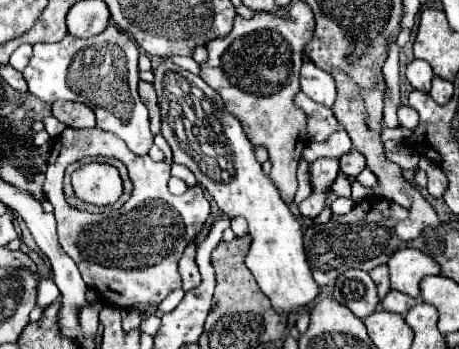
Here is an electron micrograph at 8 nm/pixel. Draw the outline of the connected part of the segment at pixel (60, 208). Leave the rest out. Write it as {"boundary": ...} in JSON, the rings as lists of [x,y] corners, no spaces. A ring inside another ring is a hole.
{"boundary":[[[67,127],[53,139],[47,165],[43,191],[55,207],[59,243],[77,263],[87,287],[97,289],[103,303],[119,305],[123,309],[131,309],[137,303],[159,305],[173,289],[181,287],[177,263],[185,247],[195,241],[211,215],[211,205],[199,185],[189,187],[179,197],[171,195],[167,189],[169,165],[165,161],[153,161],[149,155],[135,155],[119,137],[97,127]],[[97,155],[113,155],[127,165],[129,179],[133,181],[133,195],[121,209],[101,215],[85,211],[85,223],[77,223],[77,209],[67,205],[63,195],[63,171],[69,163]]]}

